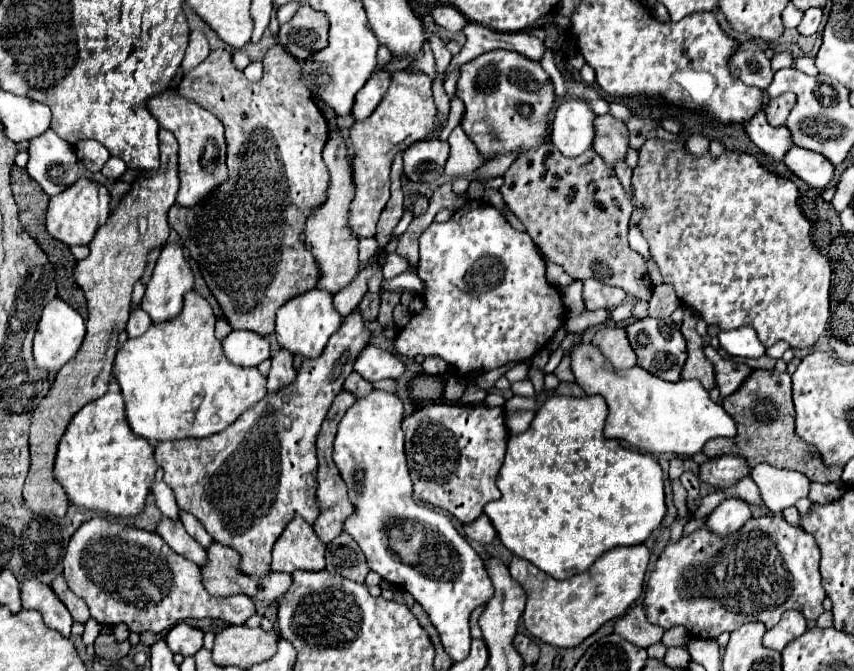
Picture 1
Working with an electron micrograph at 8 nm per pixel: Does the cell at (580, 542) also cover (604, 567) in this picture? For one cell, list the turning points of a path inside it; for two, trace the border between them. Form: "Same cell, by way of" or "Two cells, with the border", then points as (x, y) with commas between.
Two cells, with the border (562, 580), (587, 572), (603, 554), (610, 552), (613, 548), (637, 545)

